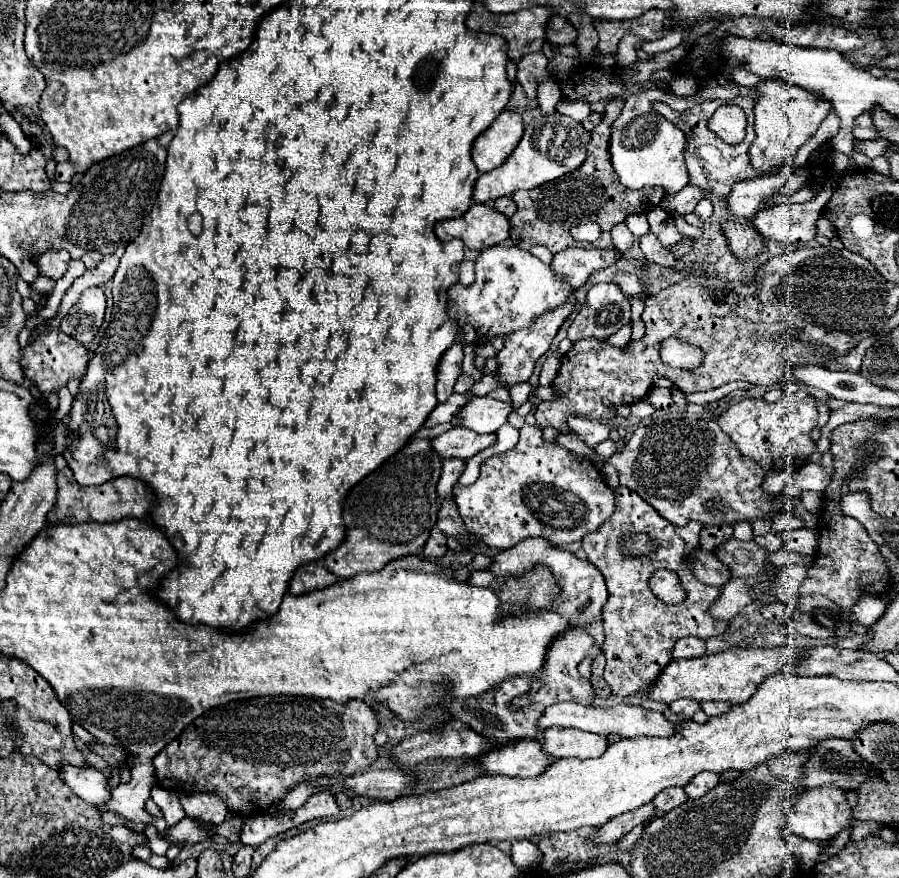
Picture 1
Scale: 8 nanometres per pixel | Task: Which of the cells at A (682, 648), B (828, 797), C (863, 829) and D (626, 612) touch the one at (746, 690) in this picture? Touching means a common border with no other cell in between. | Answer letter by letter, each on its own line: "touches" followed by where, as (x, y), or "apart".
A: touches (689, 658)
B: apart
C: apart
D: touches (658, 675)

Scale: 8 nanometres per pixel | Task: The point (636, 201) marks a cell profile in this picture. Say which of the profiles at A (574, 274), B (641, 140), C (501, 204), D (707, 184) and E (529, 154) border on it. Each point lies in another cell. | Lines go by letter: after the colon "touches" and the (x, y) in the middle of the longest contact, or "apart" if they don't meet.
A: touches (563, 249)
B: touches (615, 170)
C: touches (515, 205)
D: apart
E: touches (561, 176)

